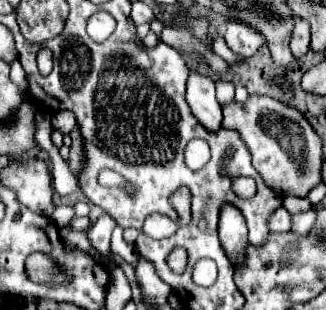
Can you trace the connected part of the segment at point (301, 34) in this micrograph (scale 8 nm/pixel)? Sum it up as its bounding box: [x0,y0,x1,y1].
[291,17,309,59]

